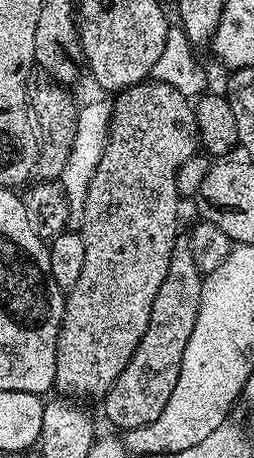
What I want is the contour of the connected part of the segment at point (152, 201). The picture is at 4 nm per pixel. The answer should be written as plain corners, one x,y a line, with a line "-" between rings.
146,79
139,85
120,90
116,94
117,102
111,105
109,118
109,138
105,143
103,159
99,159
99,167
95,167
95,175
91,175
91,183
87,187
87,203
83,203
83,215
79,222
79,232
83,239
83,272
79,274
79,283
68,290
65,298
65,314
57,340
55,355
55,389
66,399
85,399
81,397
104,398
106,391
119,379
123,367
135,355
135,347
139,347
139,339
143,339
143,331
147,331
147,323
151,319
151,303
155,303
155,295
159,295
159,287
163,287
163,279
167,279
167,267
171,263
171,255
178,244
177,238
177,172
179,167
192,157
198,156
199,138
197,136
197,111
190,98
184,97
175,87
156,79

